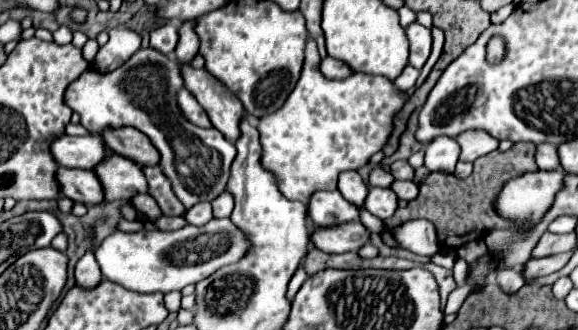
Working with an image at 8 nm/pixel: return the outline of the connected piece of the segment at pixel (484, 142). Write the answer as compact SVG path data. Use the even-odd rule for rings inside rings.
M465 131L457 137L457 143L461 145L459 161L475 161L481 155L495 151L499 145L499 141L487 135L485 131Z

